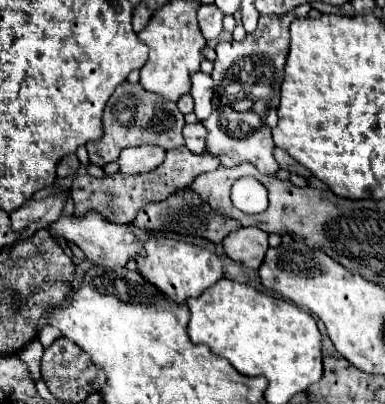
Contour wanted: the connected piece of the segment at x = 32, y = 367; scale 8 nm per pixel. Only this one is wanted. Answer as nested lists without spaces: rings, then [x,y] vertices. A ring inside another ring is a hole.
[[[35,338],[31,344],[27,344],[27,348],[23,348],[19,354],[19,360],[27,364],[29,368],[29,374],[31,378],[37,382],[41,380],[41,374],[39,374],[39,362],[41,362],[41,356],[43,356],[43,346],[39,344],[39,340]]]

